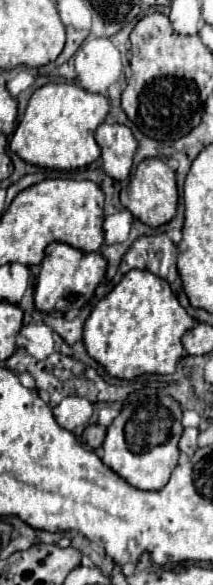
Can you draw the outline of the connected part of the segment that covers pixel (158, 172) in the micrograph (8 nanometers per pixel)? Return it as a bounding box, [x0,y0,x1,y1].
[120,158,177,228]

